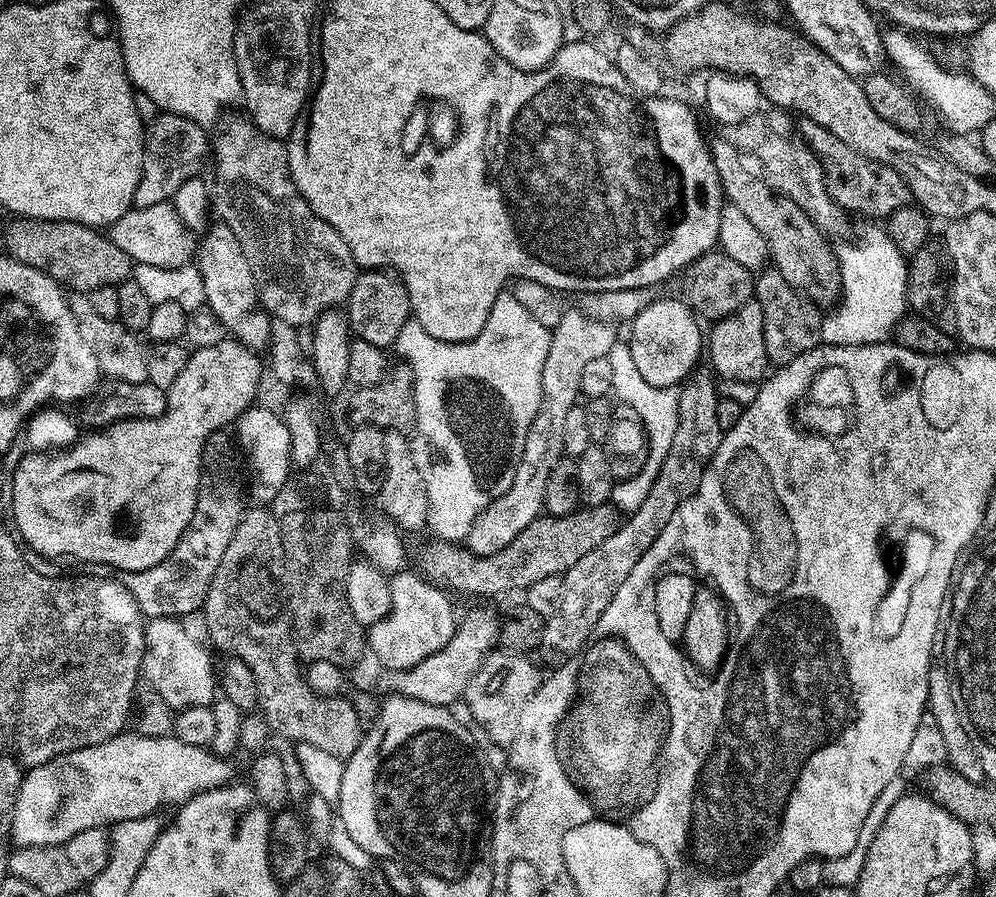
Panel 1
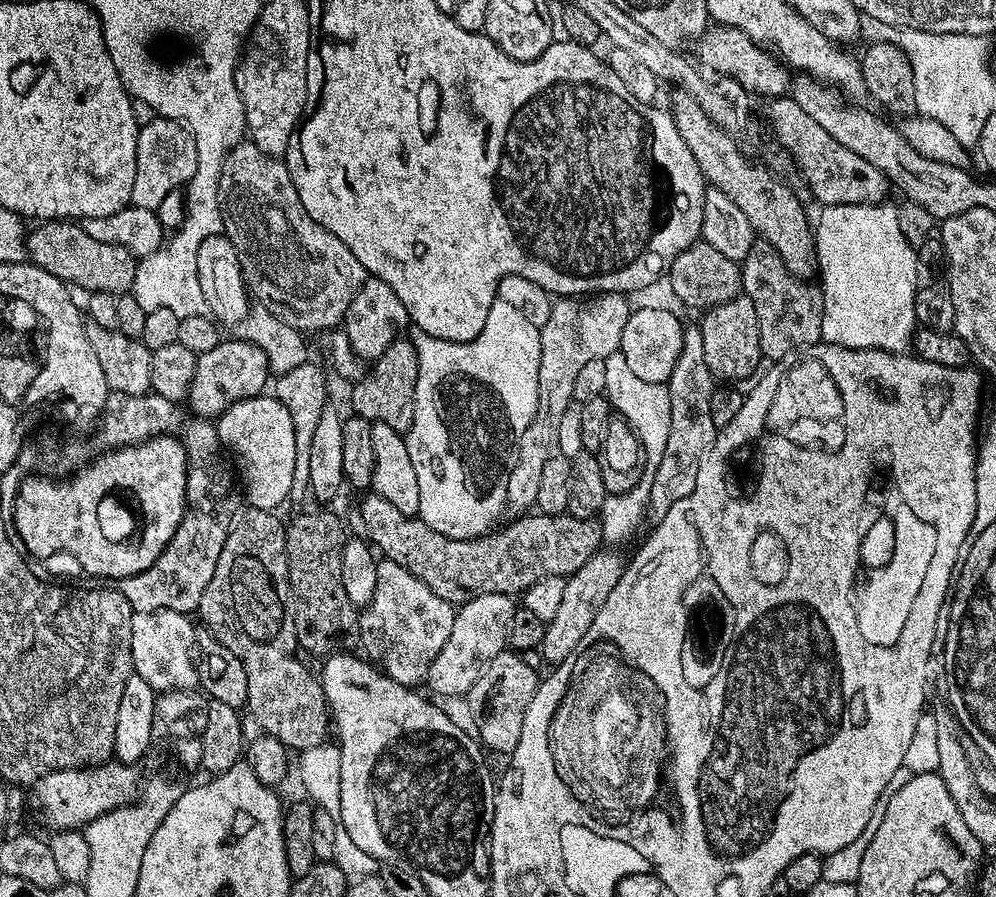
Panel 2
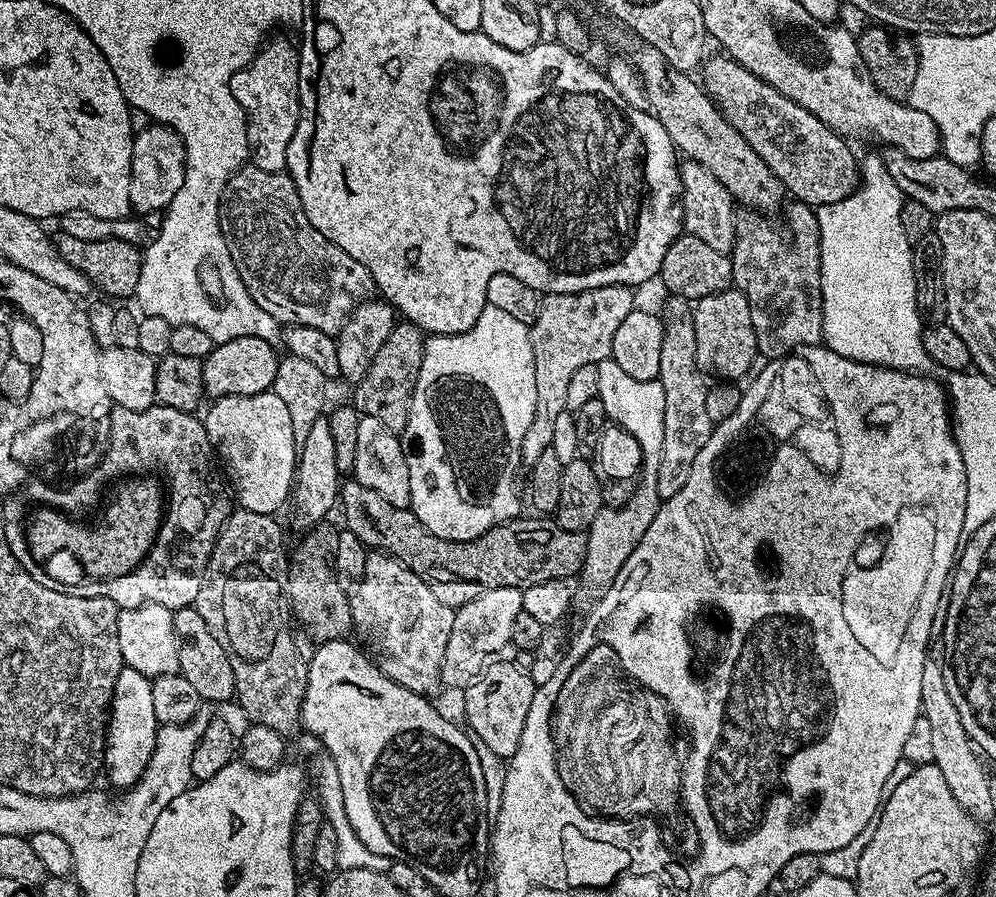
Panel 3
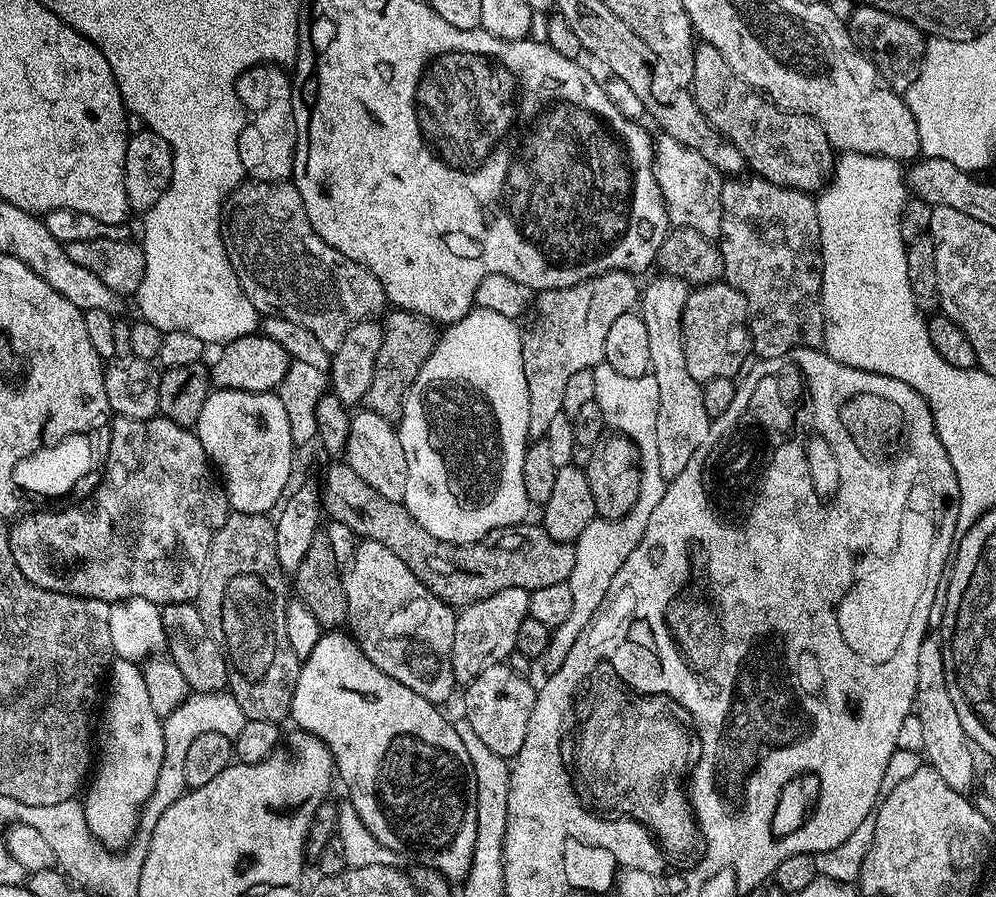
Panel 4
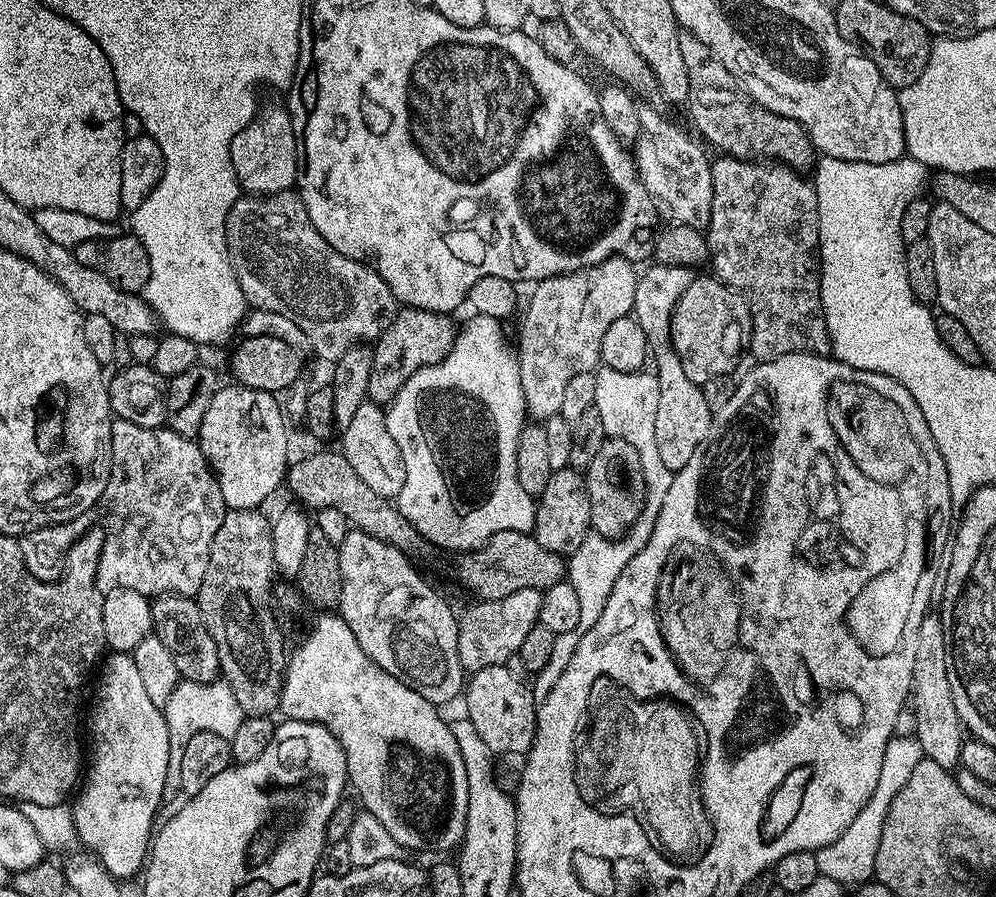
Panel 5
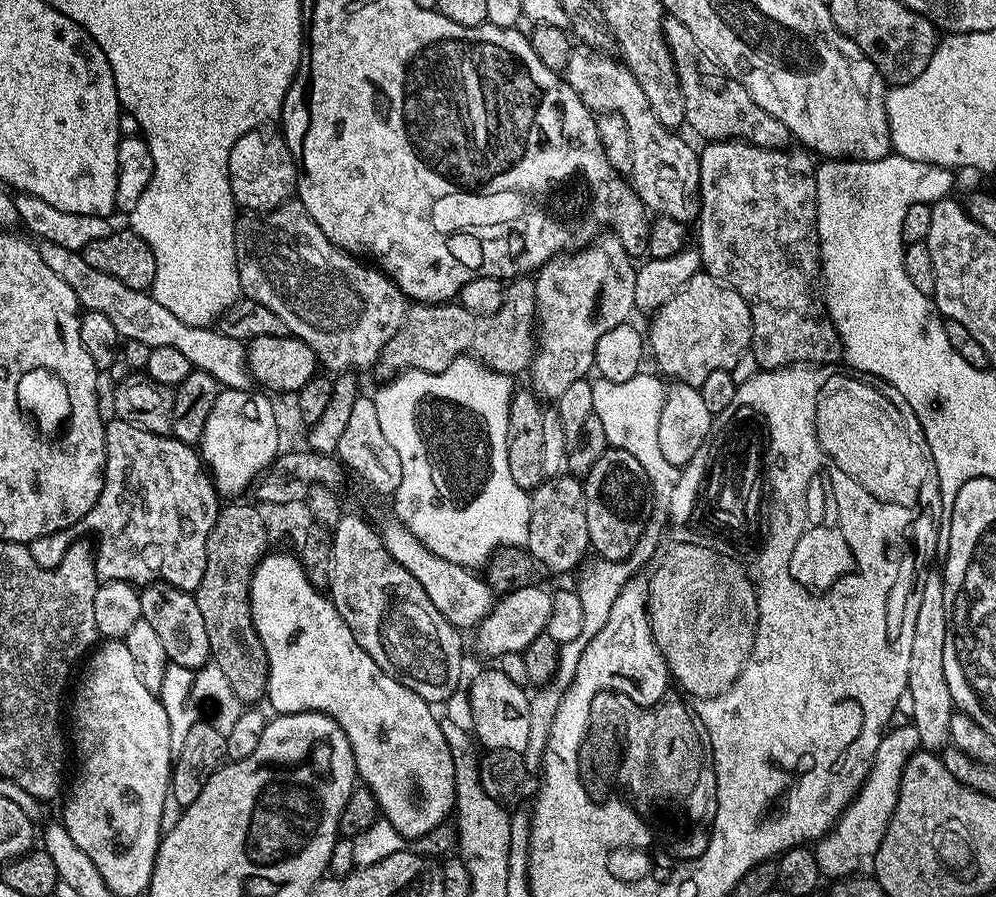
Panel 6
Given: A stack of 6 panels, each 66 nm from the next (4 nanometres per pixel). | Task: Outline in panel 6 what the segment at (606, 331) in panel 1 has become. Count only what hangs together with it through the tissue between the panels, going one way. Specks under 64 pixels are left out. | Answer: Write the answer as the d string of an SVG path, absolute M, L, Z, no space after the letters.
M601 234L579 250L553 256L535 273L538 343L530 388L545 401L555 402L566 386L585 379L594 368L598 338L625 323L634 312L637 265L628 256L624 241L614 234Z

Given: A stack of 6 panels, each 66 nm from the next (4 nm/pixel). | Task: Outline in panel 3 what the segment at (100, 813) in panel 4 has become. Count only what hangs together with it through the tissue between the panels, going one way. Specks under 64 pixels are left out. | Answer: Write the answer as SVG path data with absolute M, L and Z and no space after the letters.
M124 667L118 674L118 682L114 684L112 707L108 713L108 731L104 745L104 767L108 772L108 780L119 790L131 789L138 783L146 766L150 762L150 754L154 754L156 729L154 718L154 690L149 677L138 674L138 670Z

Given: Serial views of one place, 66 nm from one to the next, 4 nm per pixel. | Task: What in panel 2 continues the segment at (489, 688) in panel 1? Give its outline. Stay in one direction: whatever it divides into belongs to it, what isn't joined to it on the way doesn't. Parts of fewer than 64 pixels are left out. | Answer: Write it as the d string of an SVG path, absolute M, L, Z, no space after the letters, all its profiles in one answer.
M512 650L499 652L484 667L466 697L468 712L472 715L471 727L489 753L510 754L518 746L518 738L522 738L522 718L526 718L526 706L530 706L538 683L535 670L524 660L527 659L523 655Z

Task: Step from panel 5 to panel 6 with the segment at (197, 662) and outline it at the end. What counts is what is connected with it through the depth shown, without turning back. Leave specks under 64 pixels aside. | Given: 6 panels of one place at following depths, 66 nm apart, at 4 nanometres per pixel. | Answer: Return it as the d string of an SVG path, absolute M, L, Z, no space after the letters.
M157 582L145 584L139 589L140 615L154 631L158 633L158 642L162 642L162 650L166 650L169 664L177 664L183 668L199 668L209 663L210 634L206 634L206 622L202 618L202 610L198 610L195 595L175 588L173 584Z

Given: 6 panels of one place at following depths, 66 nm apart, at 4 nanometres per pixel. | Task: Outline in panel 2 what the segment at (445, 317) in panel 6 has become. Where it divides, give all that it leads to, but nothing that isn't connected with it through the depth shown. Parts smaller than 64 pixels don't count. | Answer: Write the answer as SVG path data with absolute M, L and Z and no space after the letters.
M401 338L390 342L390 346L386 346L386 350L382 350L382 354L371 365L370 371L351 385L351 411L373 424L385 424L390 426L390 430L406 434L414 422L419 365L418 354L411 339Z

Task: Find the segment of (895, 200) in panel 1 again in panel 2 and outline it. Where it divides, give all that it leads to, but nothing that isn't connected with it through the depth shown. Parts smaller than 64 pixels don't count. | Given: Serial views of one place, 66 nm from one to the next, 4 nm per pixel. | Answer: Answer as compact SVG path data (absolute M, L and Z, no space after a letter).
M791 95L777 96L769 99L768 124L776 135L776 140L785 148L783 151L794 163L800 167L812 196L817 200L817 205L830 204L883 204L890 191L890 185L886 174L878 170L878 166L870 166L866 158L858 158L854 150L846 150L838 138L830 138L802 106Z

